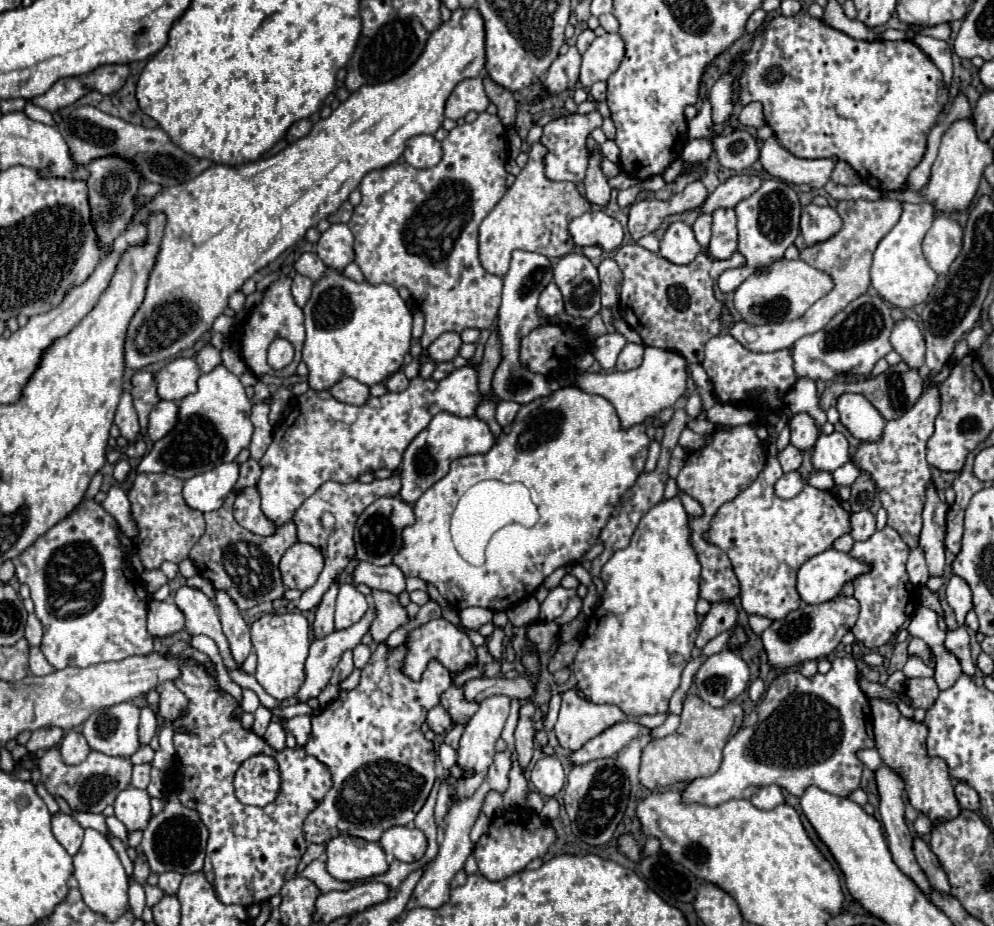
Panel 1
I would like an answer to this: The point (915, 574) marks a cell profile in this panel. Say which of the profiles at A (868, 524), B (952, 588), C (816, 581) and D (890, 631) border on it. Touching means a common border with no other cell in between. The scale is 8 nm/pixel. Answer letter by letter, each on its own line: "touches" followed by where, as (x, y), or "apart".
A: apart
B: apart
C: apart
D: touches (907, 572)

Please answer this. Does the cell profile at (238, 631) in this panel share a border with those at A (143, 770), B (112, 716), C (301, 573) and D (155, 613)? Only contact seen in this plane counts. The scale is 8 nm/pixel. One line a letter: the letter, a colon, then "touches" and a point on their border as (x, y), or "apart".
A: apart
B: apart
C: apart
D: apart

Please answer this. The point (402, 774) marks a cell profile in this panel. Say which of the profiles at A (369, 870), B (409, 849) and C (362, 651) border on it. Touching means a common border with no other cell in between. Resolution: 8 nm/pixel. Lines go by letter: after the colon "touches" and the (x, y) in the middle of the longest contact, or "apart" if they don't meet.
A: touches (354, 836)
B: touches (392, 827)
C: touches (368, 660)

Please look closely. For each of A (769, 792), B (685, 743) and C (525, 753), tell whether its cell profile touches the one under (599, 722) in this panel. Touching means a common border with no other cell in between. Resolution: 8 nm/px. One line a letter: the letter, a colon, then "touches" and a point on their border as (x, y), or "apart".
A: apart
B: apart
C: apart

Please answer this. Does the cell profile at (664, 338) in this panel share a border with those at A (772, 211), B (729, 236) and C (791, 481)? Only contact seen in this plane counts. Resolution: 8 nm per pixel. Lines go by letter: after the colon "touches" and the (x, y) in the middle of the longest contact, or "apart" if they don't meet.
A: touches (733, 267)
B: touches (719, 259)
C: apart

